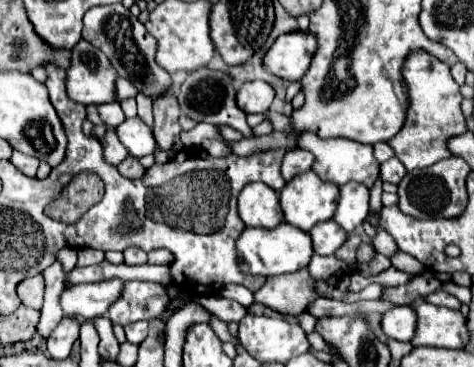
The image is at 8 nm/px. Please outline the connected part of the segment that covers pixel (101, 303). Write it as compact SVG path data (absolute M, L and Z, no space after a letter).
M120 278L82 284L66 288L60 296L60 304L64 314L82 314L86 318L106 316L108 308L122 296L124 282Z

